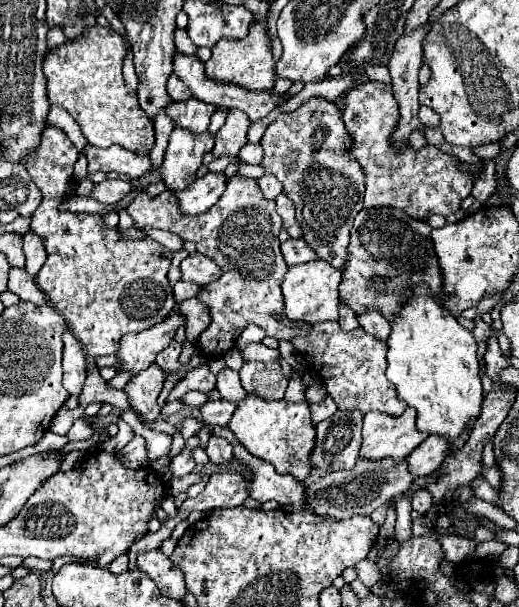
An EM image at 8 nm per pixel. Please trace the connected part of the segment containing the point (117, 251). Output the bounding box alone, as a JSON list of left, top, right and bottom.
[21,127,175,357]

